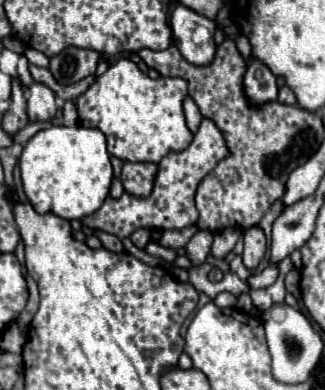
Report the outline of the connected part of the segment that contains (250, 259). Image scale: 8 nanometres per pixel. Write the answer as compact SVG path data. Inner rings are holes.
M254 225L254 227L246 229L242 235L244 235L244 253L242 253L244 265L248 269L254 269L262 261L262 257L266 253L264 231L258 225Z

